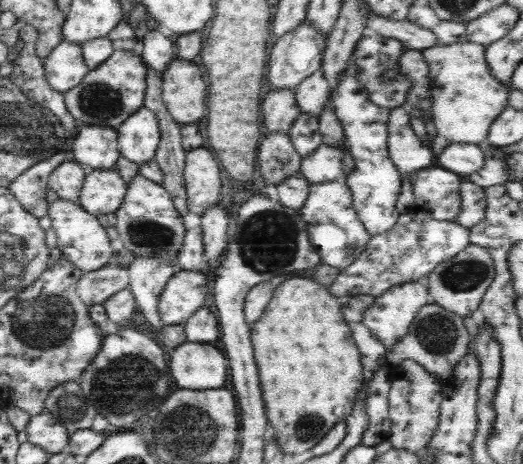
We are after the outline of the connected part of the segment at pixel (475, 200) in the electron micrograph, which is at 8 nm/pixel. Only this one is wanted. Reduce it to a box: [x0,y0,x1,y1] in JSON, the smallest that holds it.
[454,178,485,229]

